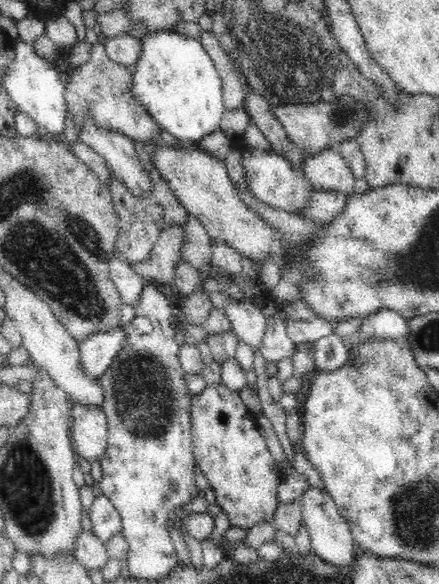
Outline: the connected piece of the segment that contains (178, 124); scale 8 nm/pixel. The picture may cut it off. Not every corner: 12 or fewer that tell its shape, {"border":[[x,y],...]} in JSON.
{"border":[[198,38],[142,41],[137,100],[198,143],[220,129],[221,77]]}

